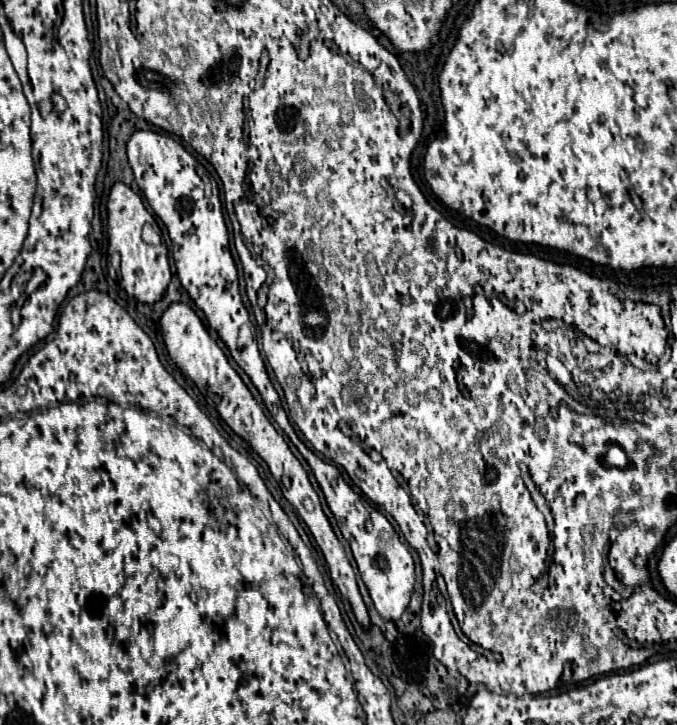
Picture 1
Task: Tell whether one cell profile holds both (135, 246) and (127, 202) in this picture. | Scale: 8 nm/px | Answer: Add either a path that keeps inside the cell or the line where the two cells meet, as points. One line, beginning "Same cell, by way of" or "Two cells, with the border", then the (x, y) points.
Same cell, by way of (128, 240), (127, 214)

